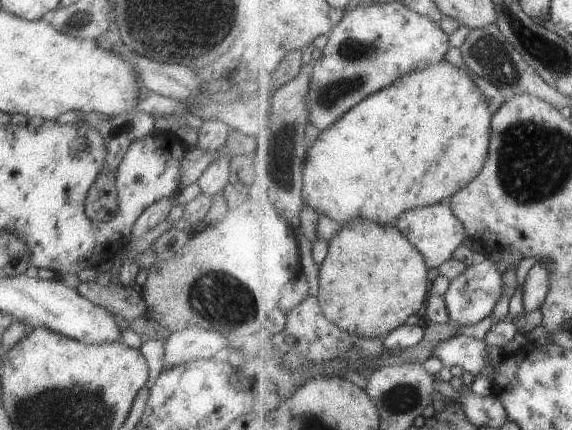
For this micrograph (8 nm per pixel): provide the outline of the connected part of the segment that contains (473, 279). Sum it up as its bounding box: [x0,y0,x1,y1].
[444,257,504,325]

